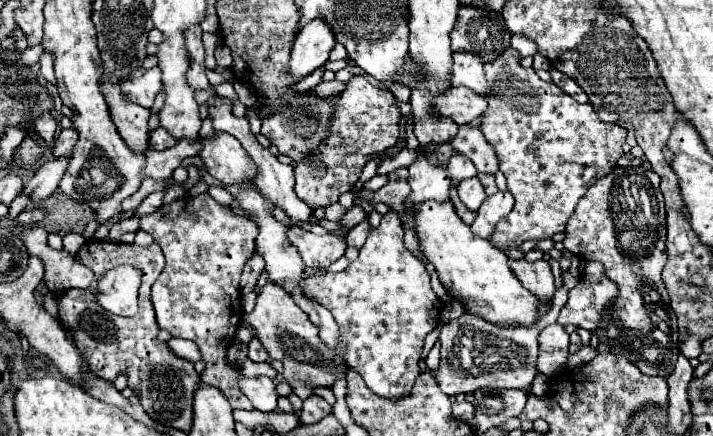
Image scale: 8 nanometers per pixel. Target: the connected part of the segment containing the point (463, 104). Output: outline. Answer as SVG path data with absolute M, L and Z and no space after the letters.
M453 88L441 94L435 102L439 116L449 116L457 124L467 124L479 118L487 110L487 102L481 94L469 88Z

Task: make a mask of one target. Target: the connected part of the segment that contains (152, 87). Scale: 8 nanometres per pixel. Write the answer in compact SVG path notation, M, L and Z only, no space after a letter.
M155 66L151 70L147 70L143 76L139 78L131 78L131 80L123 80L121 82L125 94L131 98L131 102L137 102L143 108L151 108L155 96L159 94L159 86L161 86L161 70Z

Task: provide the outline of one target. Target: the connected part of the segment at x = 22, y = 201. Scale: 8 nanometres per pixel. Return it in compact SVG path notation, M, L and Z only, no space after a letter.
M19 194L19 196L13 200L13 204L9 206L9 218L11 218L11 220L15 220L15 218L19 216L19 212L23 212L27 206L29 206L29 200L27 200L27 196Z

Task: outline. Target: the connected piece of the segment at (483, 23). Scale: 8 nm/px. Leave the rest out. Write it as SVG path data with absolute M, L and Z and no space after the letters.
M483 14L485 20L461 20L457 16L451 32L451 50L465 50L477 54L483 64L493 62L509 48L511 34L499 14Z

